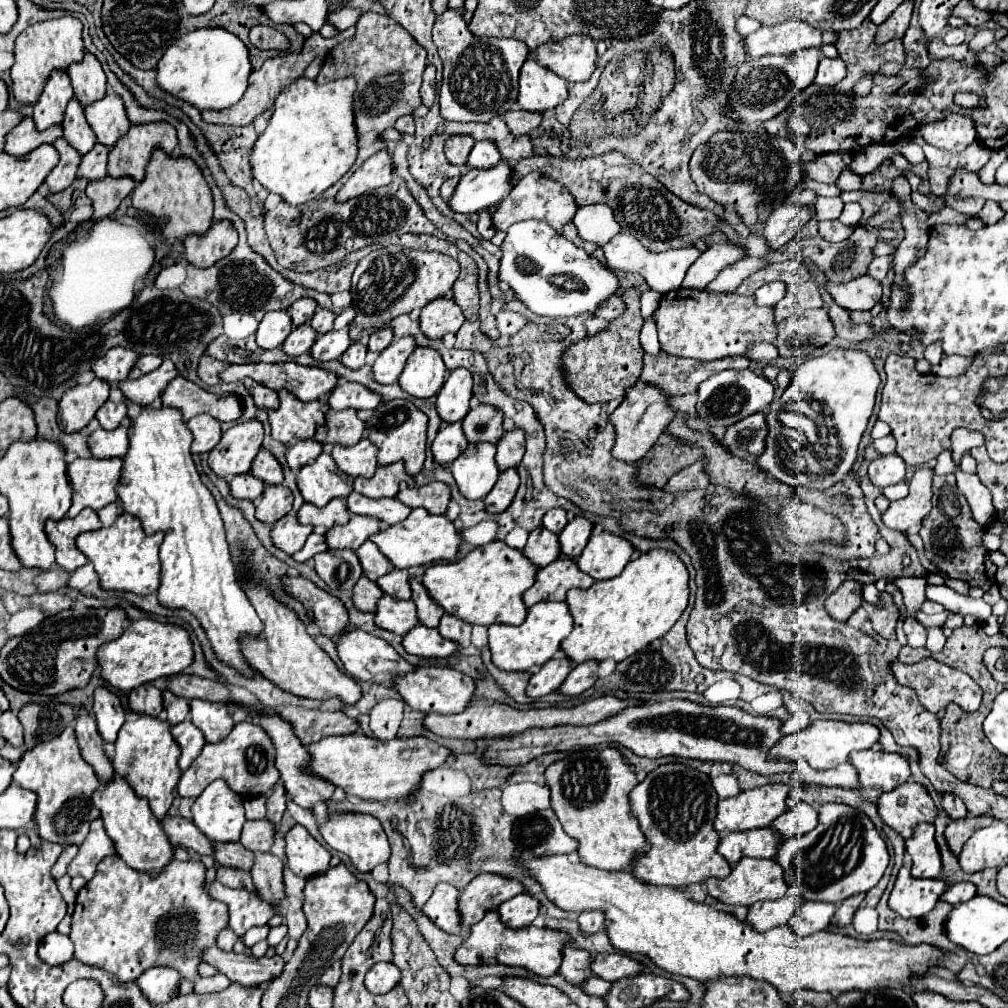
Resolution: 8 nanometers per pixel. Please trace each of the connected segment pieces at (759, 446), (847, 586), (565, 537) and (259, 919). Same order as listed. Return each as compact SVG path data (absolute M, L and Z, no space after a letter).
M756 412L744 418L744 422L736 422L736 426L730 426L722 442L736 454L760 456L766 448L766 436L768 436L766 414Z
M846 580L826 600L826 610L836 620L848 620L850 614L862 604L862 582Z
M584 516L572 518L566 524L566 528L560 532L562 554L566 554L570 558L578 558L590 538L590 532L592 532L592 522L588 518L584 518Z
M218 880L204 884L204 888L212 898L226 902L230 908L230 928L236 936L244 936L252 926L268 924L276 914L276 908L270 902L264 902L258 890L250 892L246 888L228 888Z

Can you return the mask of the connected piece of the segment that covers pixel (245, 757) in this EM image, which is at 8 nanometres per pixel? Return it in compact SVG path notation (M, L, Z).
M244 720L238 722L224 740L206 744L194 764L182 774L178 782L178 794L196 798L210 782L218 778L226 780L228 786L242 796L258 796L274 788L274 784L280 780L280 772L274 766L274 744L262 726Z

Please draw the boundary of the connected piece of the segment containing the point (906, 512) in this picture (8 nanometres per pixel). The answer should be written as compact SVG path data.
M920 468L910 480L910 492L906 498L890 502L890 508L882 514L888 528L906 532L910 526L922 522L922 518L932 510L932 478L934 468Z

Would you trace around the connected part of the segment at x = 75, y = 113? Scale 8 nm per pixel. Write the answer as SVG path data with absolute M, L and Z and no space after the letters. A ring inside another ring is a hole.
M76 96L68 102L62 128L64 128L64 138L68 140L68 144L72 144L80 154L86 154L96 144L96 134L86 122L84 108Z

